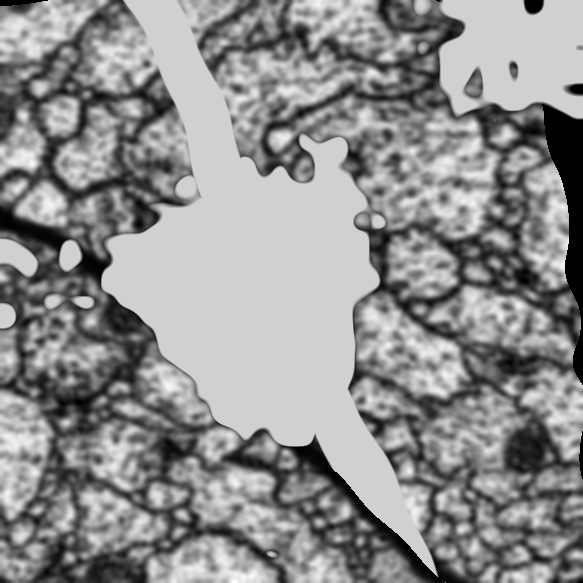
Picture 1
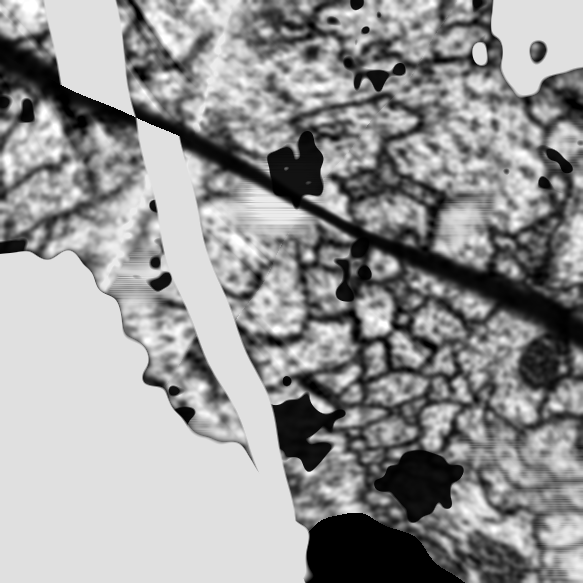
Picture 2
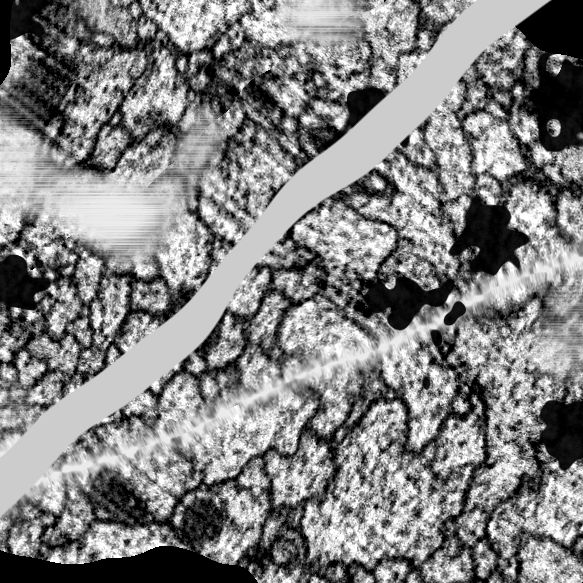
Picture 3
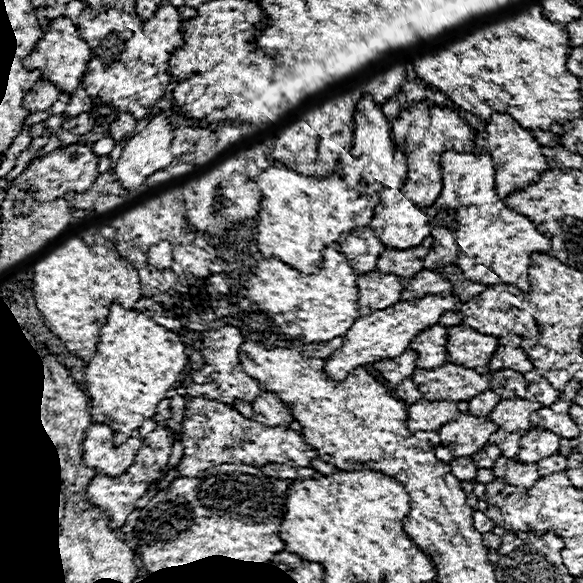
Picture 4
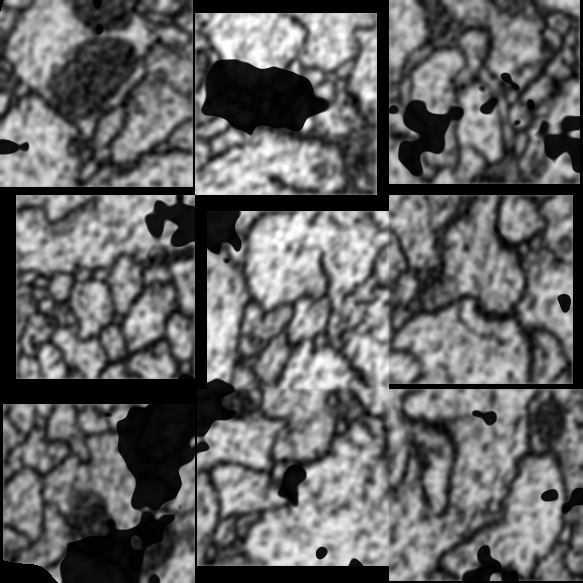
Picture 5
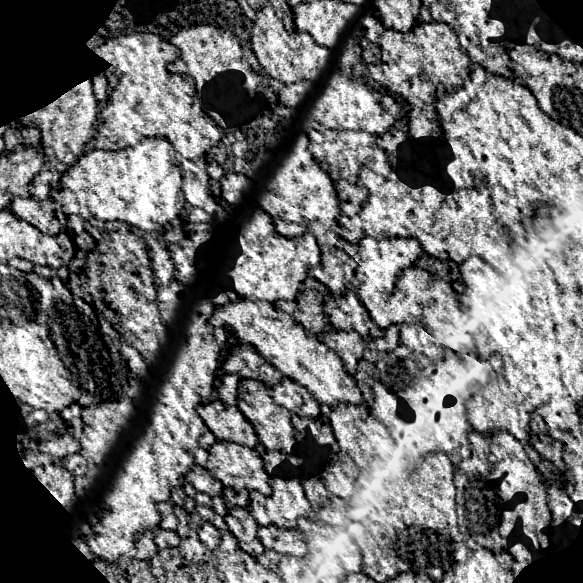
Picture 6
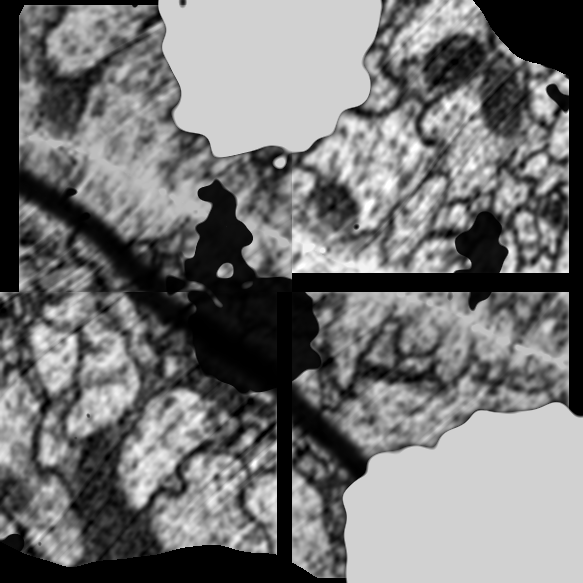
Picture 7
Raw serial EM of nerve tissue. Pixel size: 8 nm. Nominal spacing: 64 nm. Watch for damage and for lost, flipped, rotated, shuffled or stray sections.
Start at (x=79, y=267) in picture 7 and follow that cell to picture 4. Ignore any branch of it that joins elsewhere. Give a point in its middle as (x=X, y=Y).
(x=162, y=35)

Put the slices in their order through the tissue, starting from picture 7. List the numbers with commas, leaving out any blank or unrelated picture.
7, 6, 5, 4, 3, 2, 1

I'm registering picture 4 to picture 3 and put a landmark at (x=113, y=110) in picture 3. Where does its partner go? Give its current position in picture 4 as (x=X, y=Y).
(x=243, y=421)

